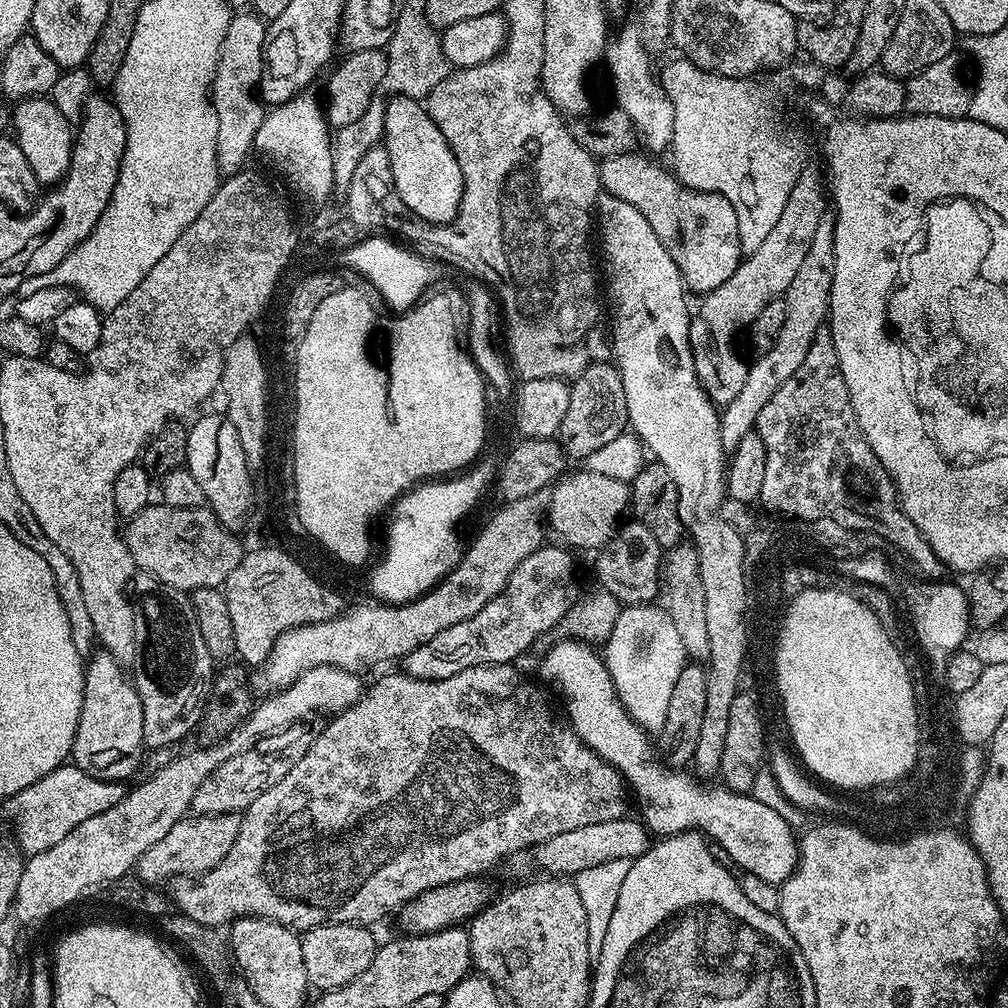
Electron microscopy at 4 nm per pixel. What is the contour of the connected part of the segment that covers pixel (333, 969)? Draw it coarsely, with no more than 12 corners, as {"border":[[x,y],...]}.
{"border":[[319,924],[300,936],[316,990],[354,982],[378,940],[363,924]]}

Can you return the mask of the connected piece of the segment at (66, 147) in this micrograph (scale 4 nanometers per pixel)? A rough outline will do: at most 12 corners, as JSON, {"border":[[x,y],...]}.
{"border":[[48,96],[11,109],[10,128],[41,185],[61,183],[74,124]]}

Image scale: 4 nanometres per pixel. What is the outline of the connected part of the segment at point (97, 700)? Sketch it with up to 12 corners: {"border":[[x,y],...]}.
{"border":[[125,665],[84,669],[71,763],[127,781],[146,756],[142,702]]}

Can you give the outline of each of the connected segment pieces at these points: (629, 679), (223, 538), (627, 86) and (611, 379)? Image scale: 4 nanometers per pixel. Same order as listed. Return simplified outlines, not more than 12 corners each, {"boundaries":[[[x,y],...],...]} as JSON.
{"boundaries":[[[621,607],[602,644],[628,716],[659,734],[689,659],[670,614]],[[163,502],[122,535],[143,575],[220,588],[245,553],[207,506]],[[635,23],[608,41],[615,107],[649,153],[667,153],[674,108]],[[610,362],[570,384],[558,433],[582,462],[628,427],[626,390]]]}

